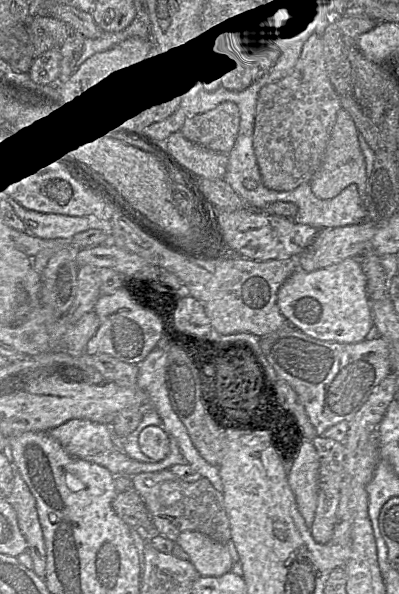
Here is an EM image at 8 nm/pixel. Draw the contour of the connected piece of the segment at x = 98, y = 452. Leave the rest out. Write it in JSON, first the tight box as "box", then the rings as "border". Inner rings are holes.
{"box":[49,408,187,477],"border":[[[153,408],[146,409],[136,430],[122,439],[123,448],[117,448],[114,445],[112,441],[112,429],[110,425],[96,423],[89,420],[71,419],[57,428],[50,430],[49,434],[61,444],[61,446],[69,455],[99,464],[109,470],[114,476],[133,477],[140,473],[158,472],[164,468],[168,470],[173,465],[187,463],[186,461],[179,461],[179,459],[177,459],[177,455],[174,454],[173,445],[171,443],[177,442],[177,440],[172,438],[171,434],[165,430],[165,426],[162,424],[162,419]],[[147,426],[159,426],[167,433],[169,437],[170,452],[168,456],[160,462],[152,462],[140,450],[138,436],[140,432]],[[124,452],[130,458],[136,461],[128,459]]]}

